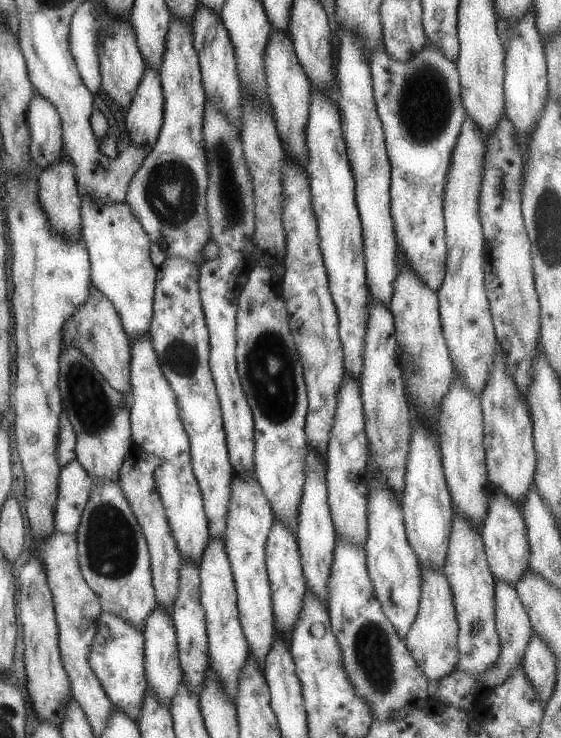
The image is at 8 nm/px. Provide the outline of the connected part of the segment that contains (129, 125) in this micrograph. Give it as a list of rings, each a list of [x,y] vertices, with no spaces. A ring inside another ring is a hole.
[[[144,62],[143,74],[125,110],[126,130],[133,145],[152,148],[163,124],[163,92],[159,70]]]

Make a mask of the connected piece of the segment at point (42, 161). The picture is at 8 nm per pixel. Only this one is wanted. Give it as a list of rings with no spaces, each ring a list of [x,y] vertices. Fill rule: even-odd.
[[[34,93],[27,104],[25,122],[29,132],[28,152],[40,169],[59,158],[62,144],[62,124],[50,102]]]

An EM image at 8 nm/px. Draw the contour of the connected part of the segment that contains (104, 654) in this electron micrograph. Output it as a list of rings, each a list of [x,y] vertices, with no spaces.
[[[101,612],[96,623],[96,632],[89,648],[87,664],[97,676],[99,684],[112,704],[121,712],[125,712],[131,720],[137,721],[137,714],[141,710],[141,700],[147,690],[143,661],[143,633],[133,624],[127,624],[123,618]]]

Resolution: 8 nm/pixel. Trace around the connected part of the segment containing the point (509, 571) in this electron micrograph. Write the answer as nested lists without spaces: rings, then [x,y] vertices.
[[[487,482],[487,514],[481,522],[480,534],[492,576],[515,587],[515,582],[525,574],[525,570],[528,570],[530,551],[526,528],[517,502],[499,492],[491,482]]]

